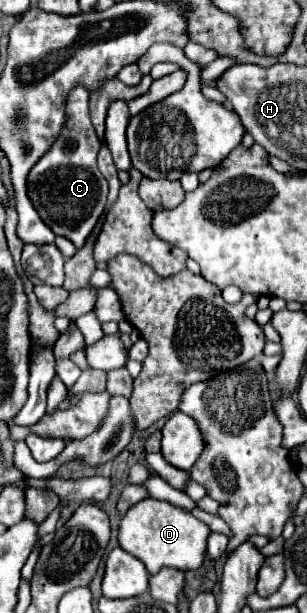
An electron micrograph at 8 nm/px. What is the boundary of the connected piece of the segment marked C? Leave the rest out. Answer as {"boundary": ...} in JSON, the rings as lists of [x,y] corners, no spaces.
{"boundary":[[[74,86],[66,100],[66,122],[60,136],[50,150],[34,164],[28,174],[28,198],[38,210],[42,222],[50,226],[56,236],[68,238],[76,248],[86,244],[86,238],[94,230],[98,218],[106,208],[108,184],[97,166],[100,140],[88,114],[88,90]]]}

